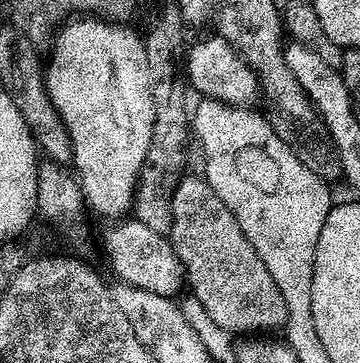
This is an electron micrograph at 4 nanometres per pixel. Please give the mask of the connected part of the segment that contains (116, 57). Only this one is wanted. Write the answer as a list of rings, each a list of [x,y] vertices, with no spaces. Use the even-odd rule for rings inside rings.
[[[71,18],[57,29],[53,44],[50,61],[46,60],[44,64],[46,93],[50,95],[52,106],[68,130],[74,155],[72,168],[82,187],[85,207],[107,216],[107,221],[117,221],[133,209],[138,175],[152,142],[154,99],[152,82],[148,78],[148,54],[144,50],[142,36],[122,22]]]

